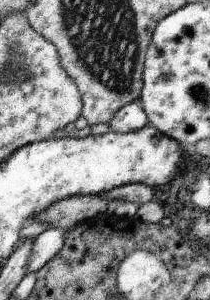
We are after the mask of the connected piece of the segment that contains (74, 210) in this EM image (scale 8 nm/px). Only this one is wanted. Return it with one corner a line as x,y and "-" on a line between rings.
79,195
57,201
51,208
36,215
34,221
43,221
51,228
73,229
107,210
108,205
102,195

